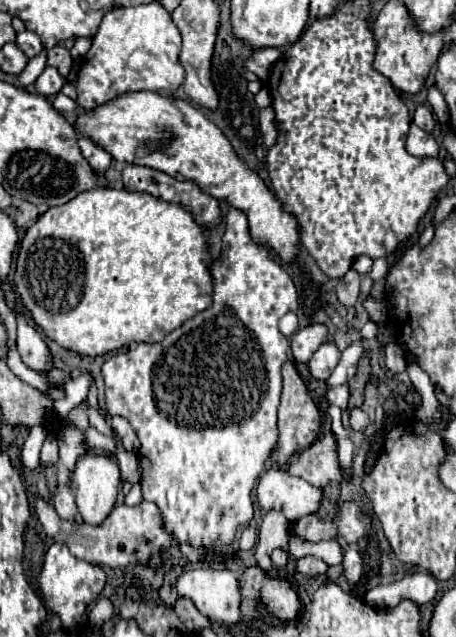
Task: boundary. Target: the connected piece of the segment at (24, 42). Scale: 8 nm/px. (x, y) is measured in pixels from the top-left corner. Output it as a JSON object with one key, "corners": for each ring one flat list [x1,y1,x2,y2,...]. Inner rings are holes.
{"corners":[[25,30,25,32,17,34,17,46,19,46,29,58,33,58,35,54,39,54,39,50,43,48,43,46,41,46,41,38,39,38,35,32,31,32,31,30]]}

